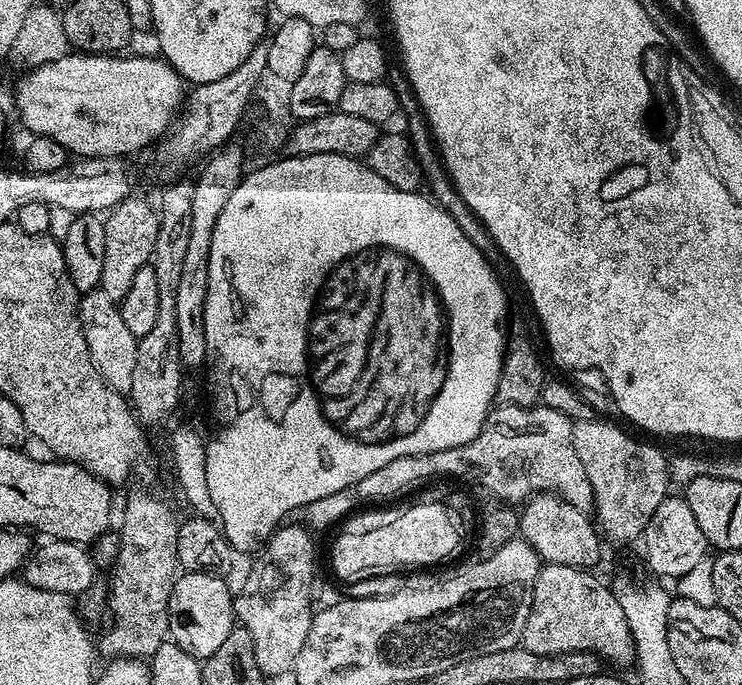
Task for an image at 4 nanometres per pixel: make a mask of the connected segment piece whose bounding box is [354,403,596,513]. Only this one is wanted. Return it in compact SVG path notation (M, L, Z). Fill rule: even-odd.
M501 403L489 412L482 430L469 444L421 456L394 458L394 462L386 462L382 470L366 474L366 478L354 485L356 499L368 504L392 504L418 491L435 476L461 476L489 488L495 499L506 500L513 506L527 502L531 496L550 492L563 496L579 512L591 513L596 507L594 490L590 478L586 478L586 466L578 458L578 450L574 450L572 425L570 417L558 410Z

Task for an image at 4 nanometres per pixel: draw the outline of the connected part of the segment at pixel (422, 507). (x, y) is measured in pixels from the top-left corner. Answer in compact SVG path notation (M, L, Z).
M416 504L389 524L365 532L342 533L332 544L333 574L340 580L368 580L371 576L384 576L403 568L424 568L446 559L459 546L461 529L453 513L445 505L444 508L440 504Z

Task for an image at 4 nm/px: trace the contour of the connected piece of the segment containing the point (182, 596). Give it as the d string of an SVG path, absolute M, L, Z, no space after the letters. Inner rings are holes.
M184 572L177 575L174 590L170 594L168 607L168 634L171 643L182 646L190 655L203 662L207 660L234 627L232 601L233 589L228 589L229 581L222 576L211 576L205 572Z

